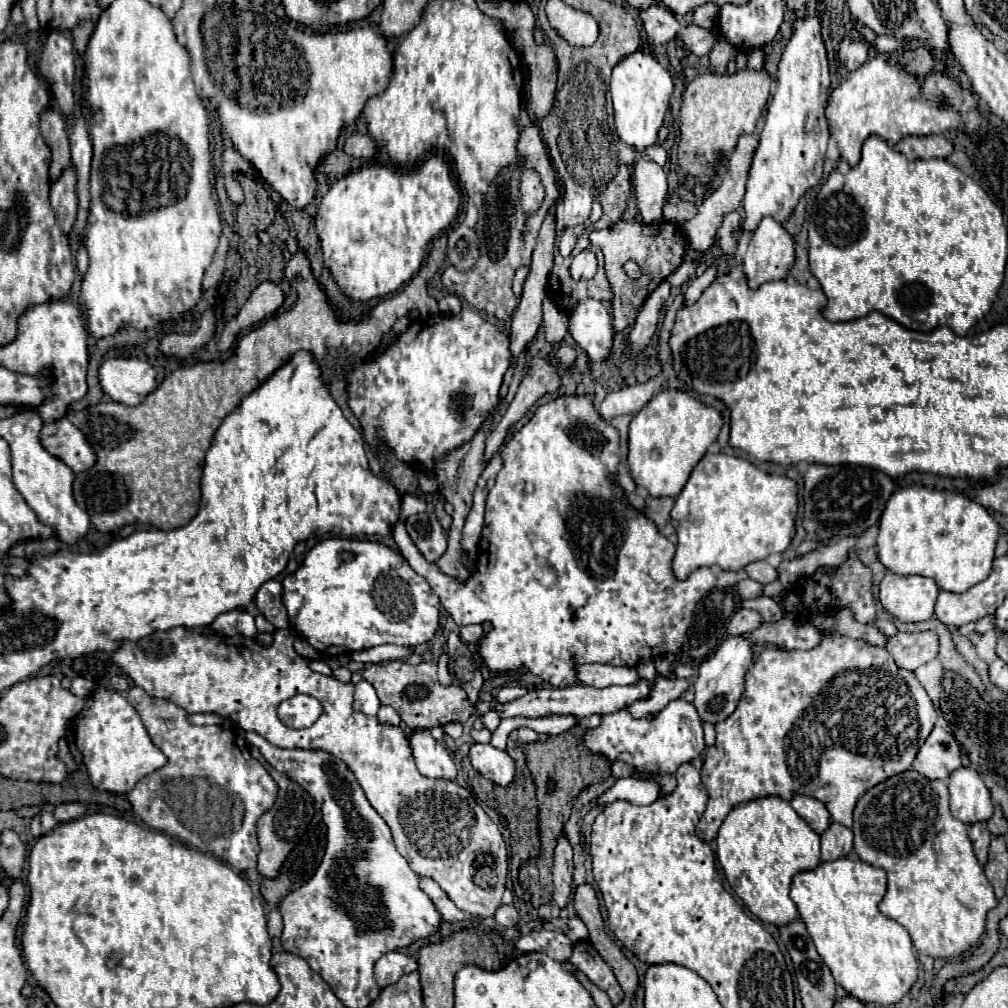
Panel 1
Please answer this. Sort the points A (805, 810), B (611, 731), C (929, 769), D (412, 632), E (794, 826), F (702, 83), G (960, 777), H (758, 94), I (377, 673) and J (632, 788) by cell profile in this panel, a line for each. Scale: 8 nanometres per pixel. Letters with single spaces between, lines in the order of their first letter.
A
B
C
D
E
F H
G
I
J

